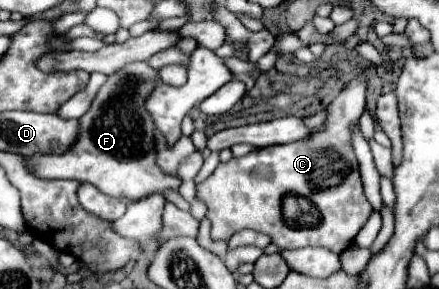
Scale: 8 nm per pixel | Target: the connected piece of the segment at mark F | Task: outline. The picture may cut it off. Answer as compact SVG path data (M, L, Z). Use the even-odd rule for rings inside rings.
M133 62L117 74L111 74L101 86L89 112L81 116L81 134L71 150L59 156L35 154L33 158L27 158L29 168L41 178L89 182L109 196L127 200L143 198L145 194L153 194L153 190L159 194L167 188L177 190L181 180L177 176L169 178L167 174L161 174L161 168L157 168L157 148L153 146L157 130L143 106L147 94L157 82L157 70L153 70L147 62Z

